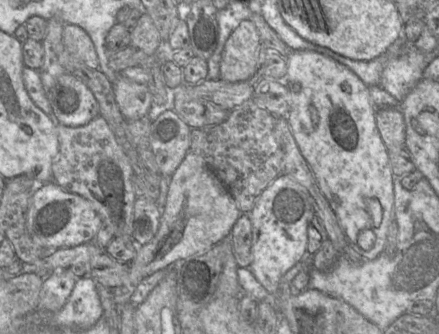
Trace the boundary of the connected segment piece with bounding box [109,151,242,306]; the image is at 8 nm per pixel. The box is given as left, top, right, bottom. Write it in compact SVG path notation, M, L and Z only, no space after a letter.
M189 151L169 177L166 204L158 232L150 242L138 246L125 282L118 287L109 287L113 291L116 304L123 306L130 303L136 287L145 277L158 270L178 265L181 261L206 252L220 243L230 235L240 214L242 212L226 186L201 156Z

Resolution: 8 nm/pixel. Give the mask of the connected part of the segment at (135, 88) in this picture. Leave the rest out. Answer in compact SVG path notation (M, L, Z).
M120 73L112 85L117 105L126 120L138 120L147 116L152 106L147 85L136 83Z

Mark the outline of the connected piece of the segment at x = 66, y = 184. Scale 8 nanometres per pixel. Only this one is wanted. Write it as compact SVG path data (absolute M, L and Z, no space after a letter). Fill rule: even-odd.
M98 115L88 124L78 127L57 124L59 152L53 162L53 180L66 191L88 199L99 214L104 225L112 229L115 236L133 237L134 203L137 198L132 184L134 170L123 148L106 120Z

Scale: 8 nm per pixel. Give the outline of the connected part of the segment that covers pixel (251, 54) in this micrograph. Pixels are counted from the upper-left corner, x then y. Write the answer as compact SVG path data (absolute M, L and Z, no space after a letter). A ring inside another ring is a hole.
M243 20L227 39L220 61L220 79L228 82L249 80L255 72L260 39L254 23Z

